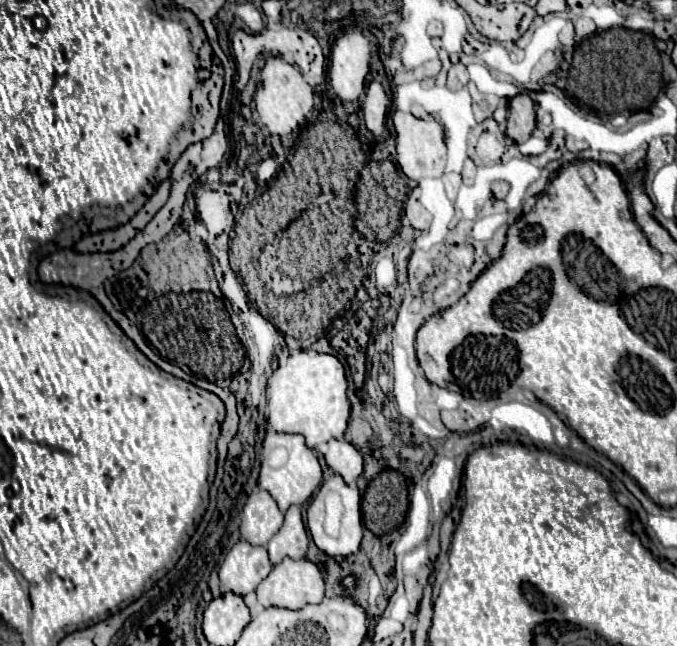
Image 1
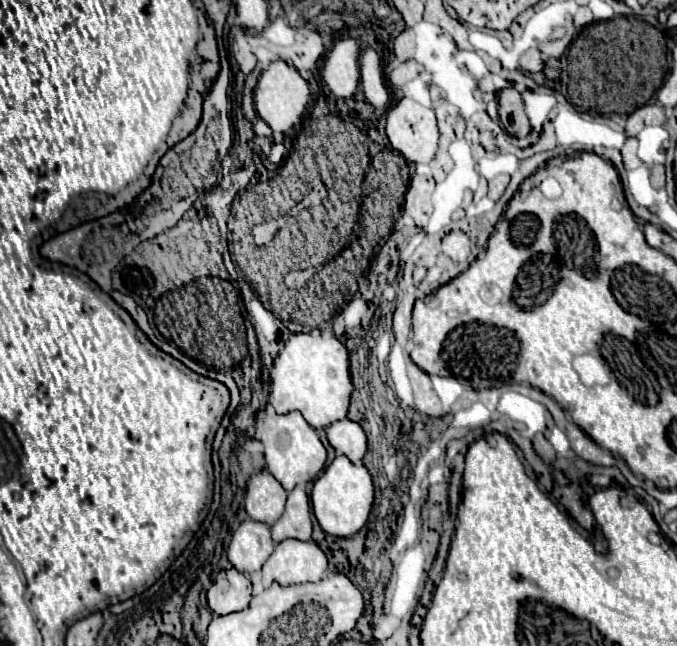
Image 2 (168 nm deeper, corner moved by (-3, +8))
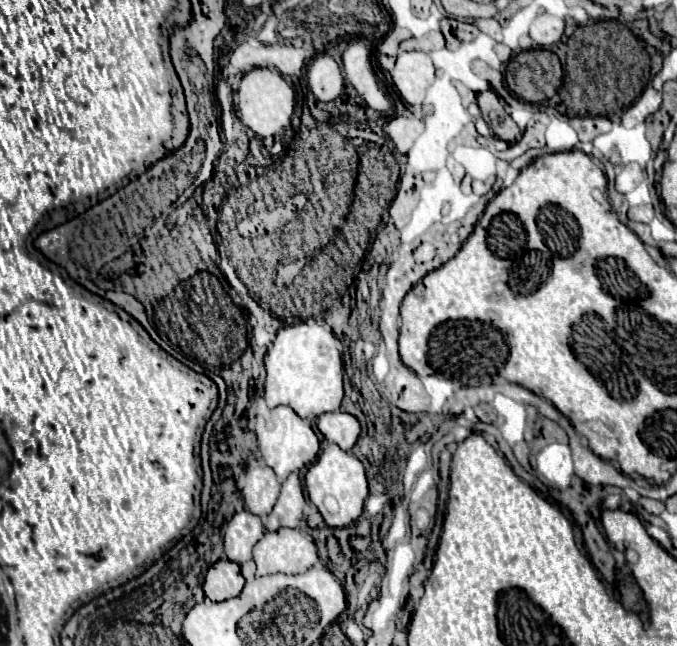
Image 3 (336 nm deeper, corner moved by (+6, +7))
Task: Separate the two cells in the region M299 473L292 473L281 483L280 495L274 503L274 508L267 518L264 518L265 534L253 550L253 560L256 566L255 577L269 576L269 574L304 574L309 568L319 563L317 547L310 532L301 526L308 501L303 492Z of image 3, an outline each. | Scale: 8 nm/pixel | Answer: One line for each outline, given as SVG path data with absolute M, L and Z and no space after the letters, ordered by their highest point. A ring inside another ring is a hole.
M292 473L281 483L280 495L274 508L264 518L265 531L274 532L281 528L299 529L304 524L303 517L308 501L303 492L299 473Z
M302 527L265 531L262 540L255 544L253 560L257 568L255 577L304 574L320 562L313 537Z

